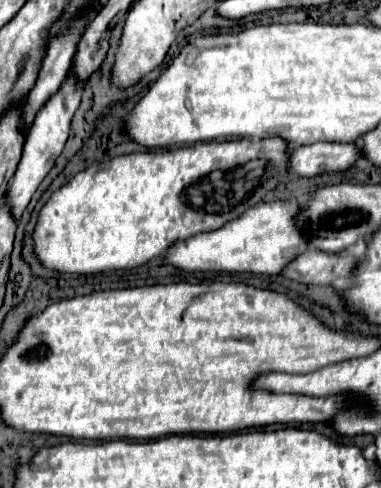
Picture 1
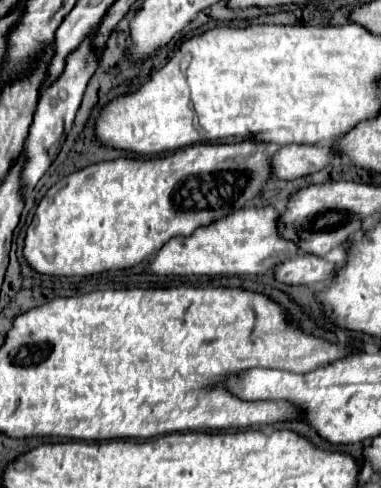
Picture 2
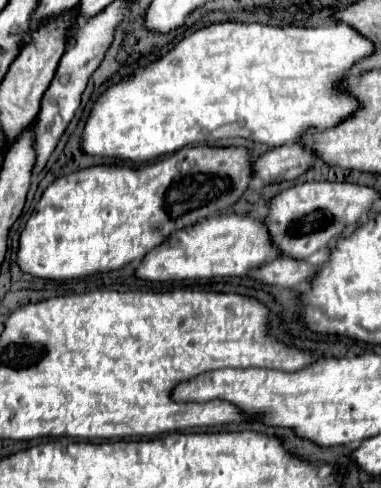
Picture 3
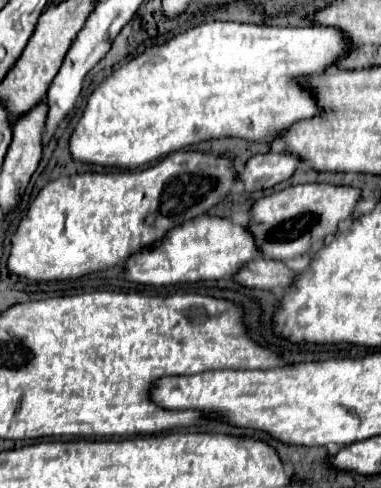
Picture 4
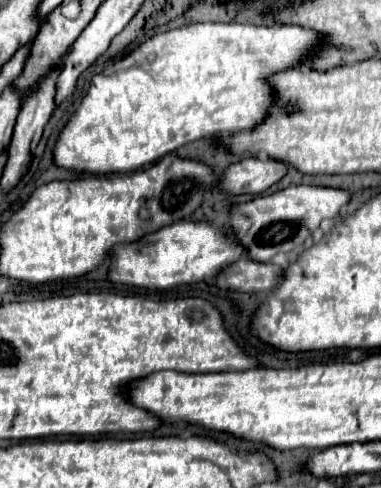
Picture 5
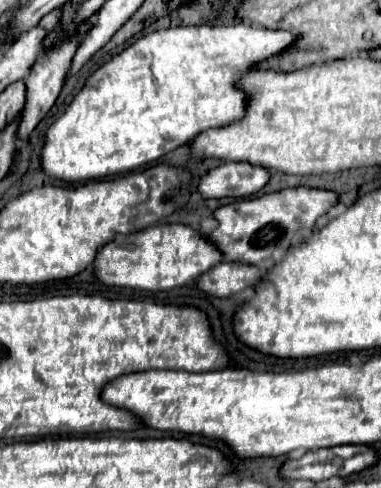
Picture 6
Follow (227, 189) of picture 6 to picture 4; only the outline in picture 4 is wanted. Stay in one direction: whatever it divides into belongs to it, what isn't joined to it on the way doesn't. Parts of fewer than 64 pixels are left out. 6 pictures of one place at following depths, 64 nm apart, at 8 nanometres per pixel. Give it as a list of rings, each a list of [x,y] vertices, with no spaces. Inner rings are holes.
[[[270,150],[268,154],[256,154],[246,162],[244,172],[240,172],[240,182],[244,182],[248,192],[270,188],[294,176],[300,164],[304,164],[300,156],[286,150]]]

